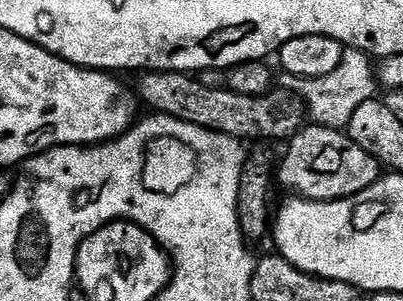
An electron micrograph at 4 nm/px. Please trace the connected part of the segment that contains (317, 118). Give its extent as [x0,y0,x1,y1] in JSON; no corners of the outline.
[276,48,378,129]

